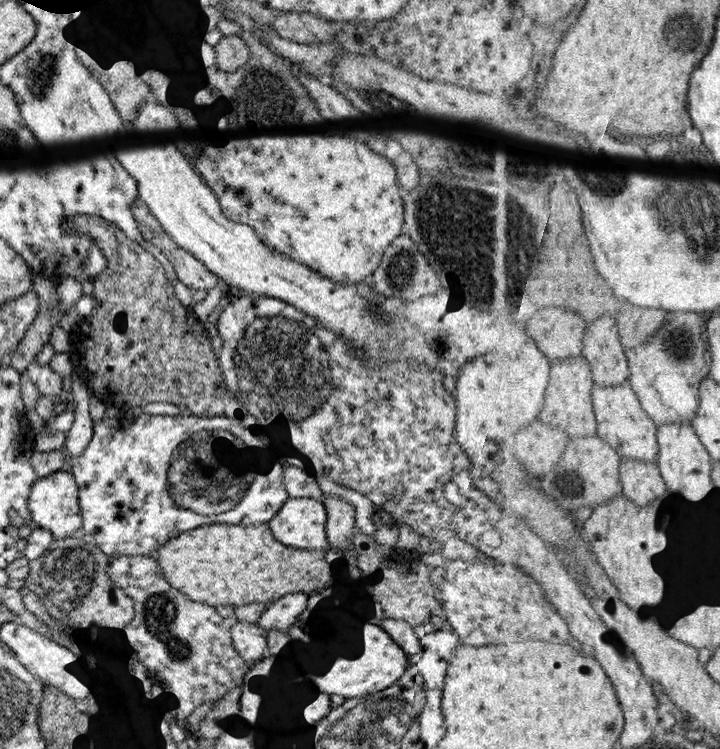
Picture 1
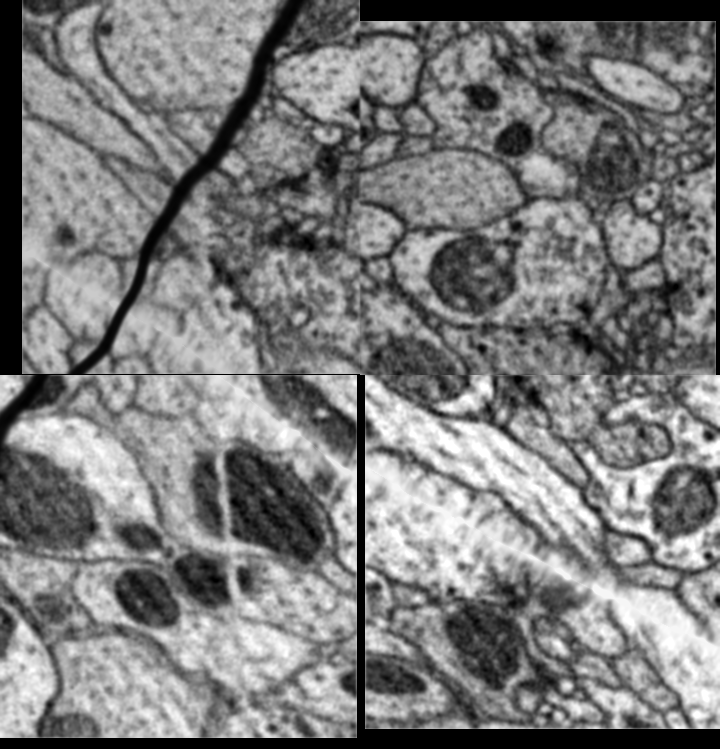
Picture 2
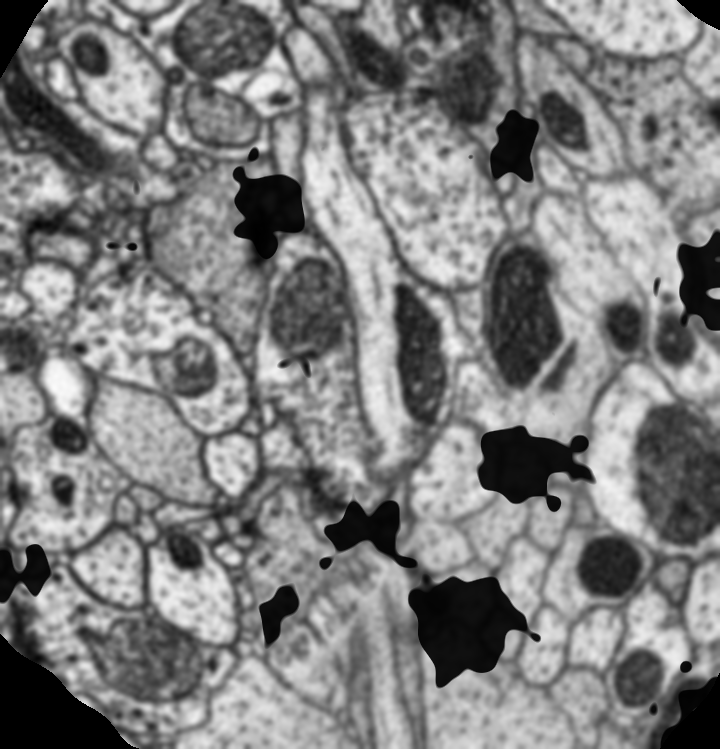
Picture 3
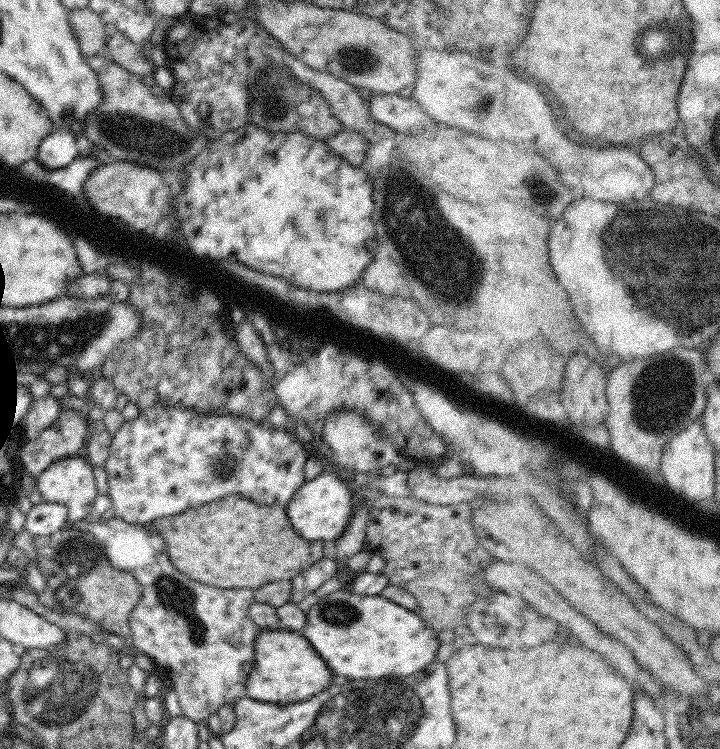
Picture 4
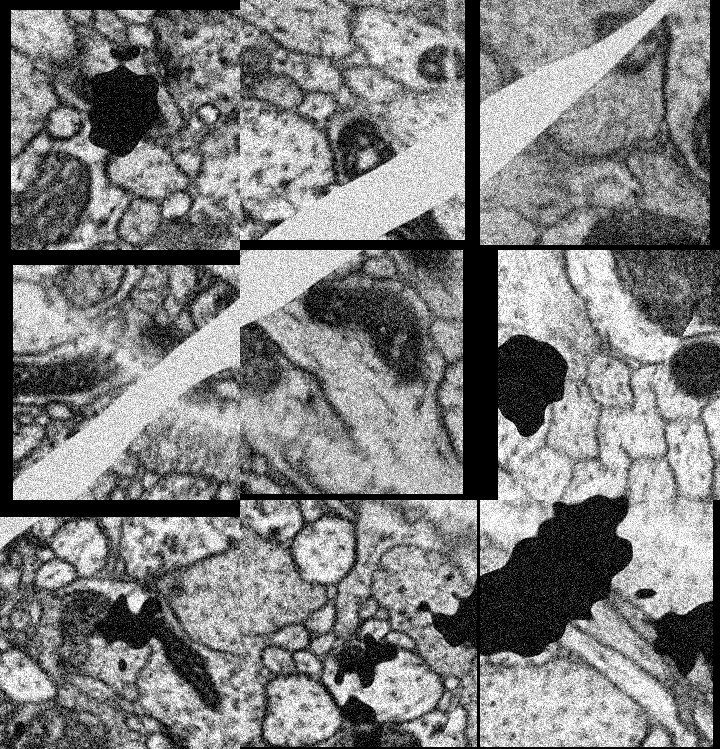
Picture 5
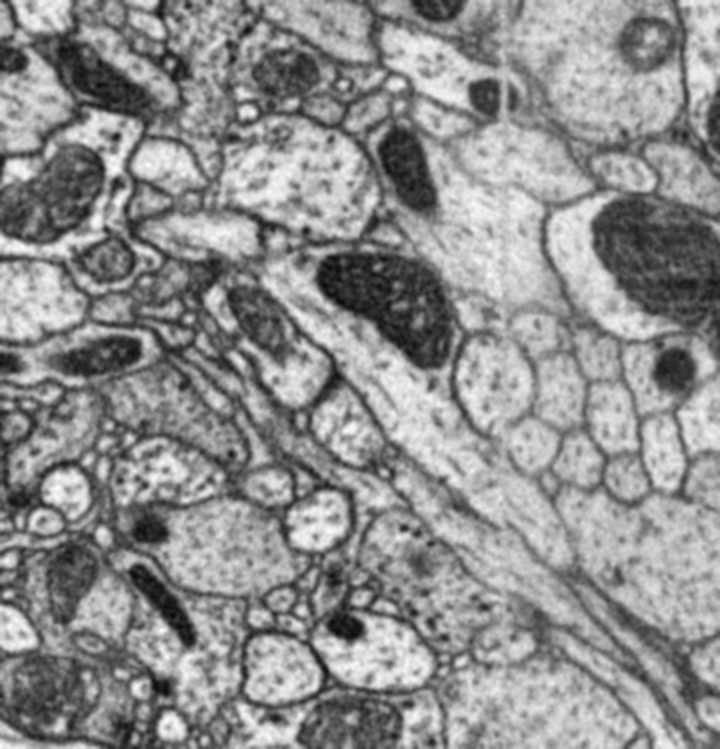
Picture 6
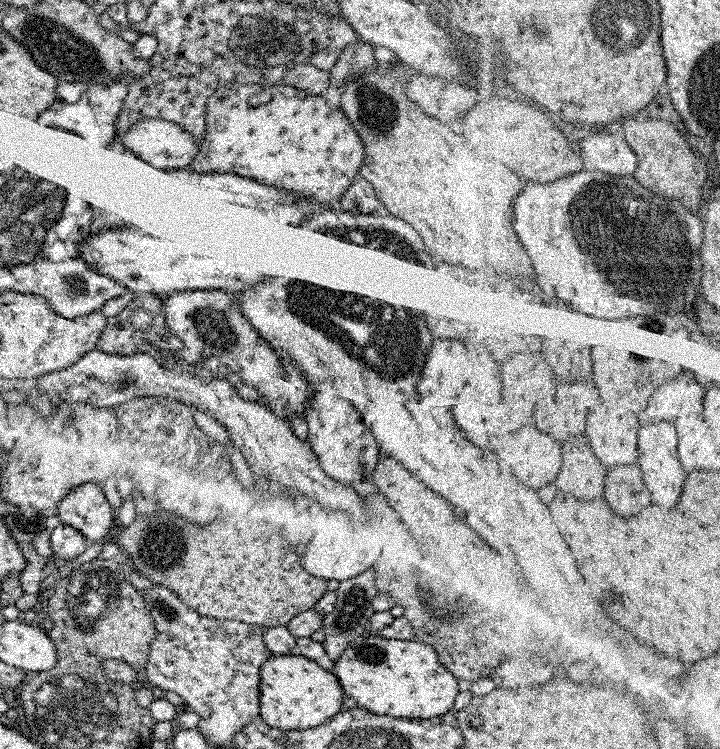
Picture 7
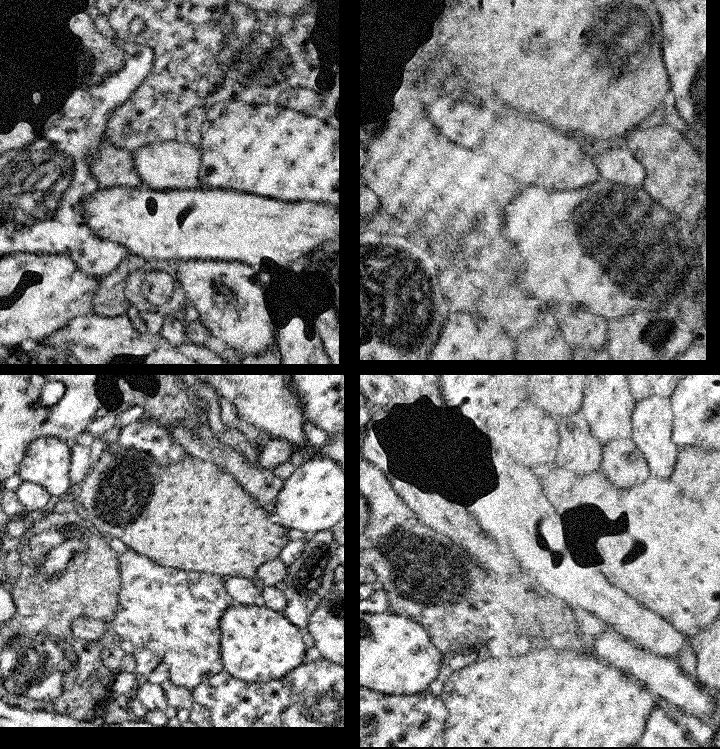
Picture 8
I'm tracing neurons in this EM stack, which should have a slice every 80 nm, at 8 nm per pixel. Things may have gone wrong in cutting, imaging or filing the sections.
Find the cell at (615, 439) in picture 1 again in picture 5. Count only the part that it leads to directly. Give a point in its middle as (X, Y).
(637, 421)

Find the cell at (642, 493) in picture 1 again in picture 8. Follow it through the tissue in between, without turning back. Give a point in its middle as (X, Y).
(625, 462)

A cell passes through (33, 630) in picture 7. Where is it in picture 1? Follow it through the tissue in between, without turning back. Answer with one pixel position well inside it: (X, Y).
(54, 664)

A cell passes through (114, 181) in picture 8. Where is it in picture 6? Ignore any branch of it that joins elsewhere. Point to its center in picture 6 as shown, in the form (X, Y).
(146, 202)

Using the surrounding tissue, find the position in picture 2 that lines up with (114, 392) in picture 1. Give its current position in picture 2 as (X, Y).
(582, 347)

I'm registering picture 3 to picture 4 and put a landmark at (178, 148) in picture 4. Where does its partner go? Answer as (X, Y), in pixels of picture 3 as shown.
(380, 72)

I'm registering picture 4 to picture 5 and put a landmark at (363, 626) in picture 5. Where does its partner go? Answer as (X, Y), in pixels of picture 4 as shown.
(356, 581)

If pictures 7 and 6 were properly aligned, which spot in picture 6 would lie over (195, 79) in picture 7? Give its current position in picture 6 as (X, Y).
(214, 106)

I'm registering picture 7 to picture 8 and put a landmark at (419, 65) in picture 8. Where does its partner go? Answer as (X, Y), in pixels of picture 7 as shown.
(417, 49)

